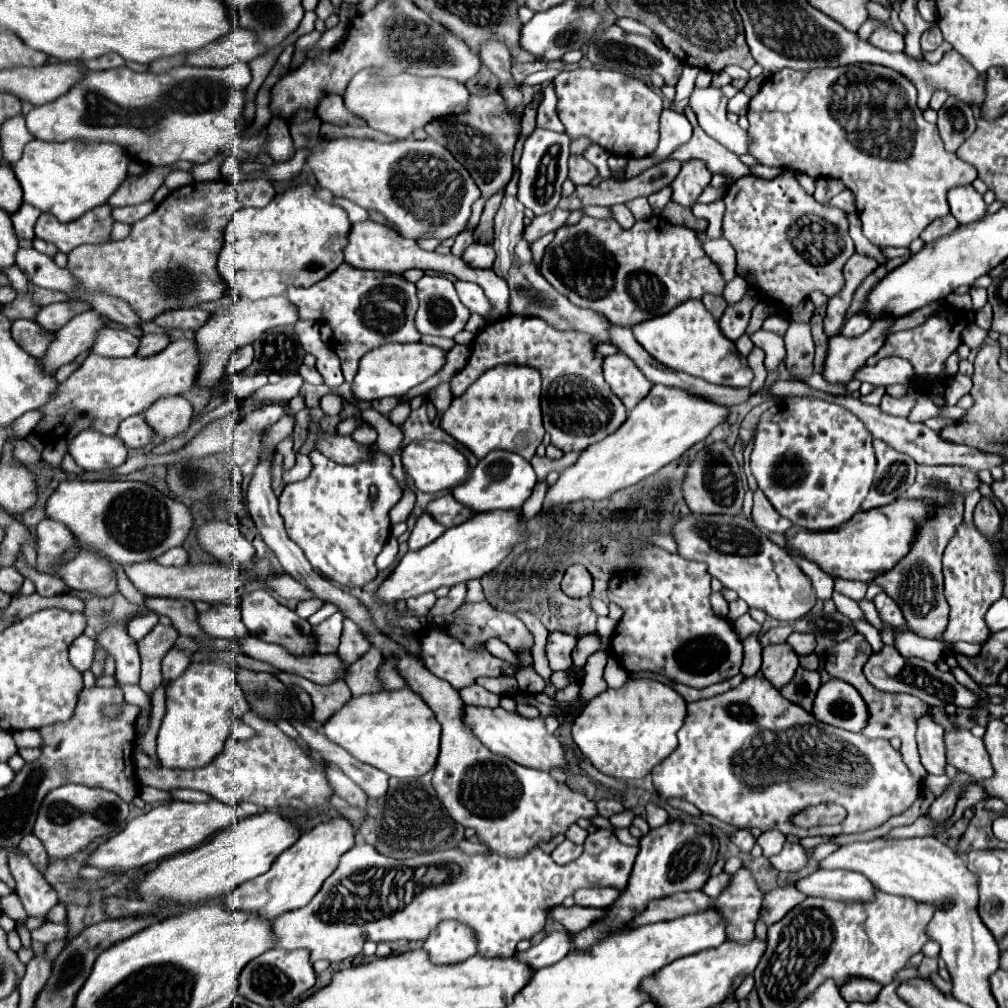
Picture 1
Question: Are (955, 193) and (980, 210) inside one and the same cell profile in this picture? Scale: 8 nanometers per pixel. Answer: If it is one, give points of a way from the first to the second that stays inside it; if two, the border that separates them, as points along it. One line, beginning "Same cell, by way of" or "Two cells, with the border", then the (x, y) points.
Same cell, by way of (974, 199)

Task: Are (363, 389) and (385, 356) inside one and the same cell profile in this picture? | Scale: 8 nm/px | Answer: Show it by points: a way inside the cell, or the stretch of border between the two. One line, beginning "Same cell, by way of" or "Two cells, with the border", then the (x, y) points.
Same cell, by way of (367, 370)

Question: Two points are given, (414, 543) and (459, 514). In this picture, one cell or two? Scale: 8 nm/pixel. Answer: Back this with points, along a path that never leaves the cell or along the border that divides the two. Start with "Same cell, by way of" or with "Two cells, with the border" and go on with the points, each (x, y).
Two cells, with the border (426, 511), (429, 512), (438, 522), (440, 522), (441, 525), (444, 525), (447, 529)

